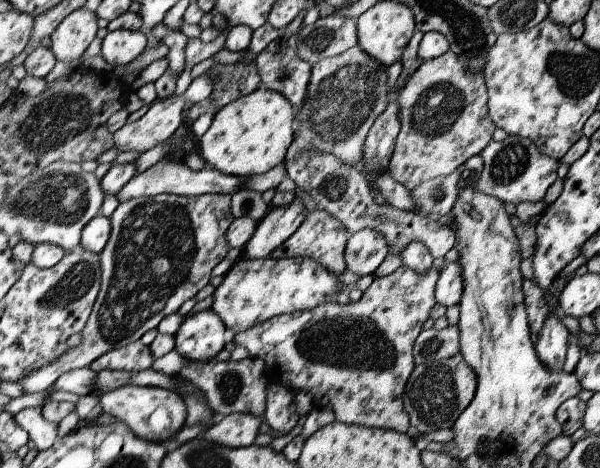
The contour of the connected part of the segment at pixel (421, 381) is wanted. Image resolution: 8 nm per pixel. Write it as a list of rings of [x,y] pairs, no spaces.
[[[460,351],[449,359],[438,359],[415,365],[407,378],[402,395],[412,430],[426,434],[439,429],[452,429],[459,415],[471,403],[477,384],[477,376],[467,365]]]

